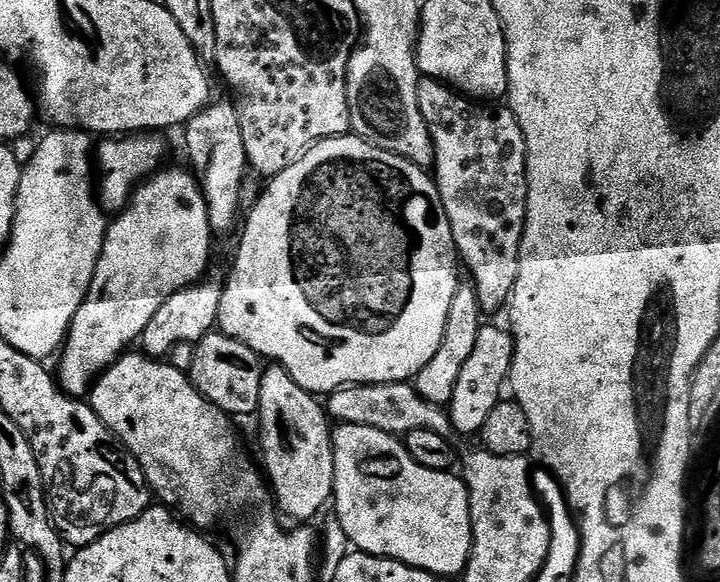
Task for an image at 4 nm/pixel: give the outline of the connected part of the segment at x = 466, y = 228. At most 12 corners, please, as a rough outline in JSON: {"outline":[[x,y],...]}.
{"outline":[[421,79],[434,179],[481,313],[507,309],[528,217],[511,107]]}

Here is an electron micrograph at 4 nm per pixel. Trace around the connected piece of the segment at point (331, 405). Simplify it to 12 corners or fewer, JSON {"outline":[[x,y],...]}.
{"outline":[[411,383],[350,384],[326,400],[336,424],[397,438],[451,437],[448,413]]}

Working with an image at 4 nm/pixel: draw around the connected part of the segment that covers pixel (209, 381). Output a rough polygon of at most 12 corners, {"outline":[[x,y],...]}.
{"outline":[[209,332],[192,385],[228,417],[255,417],[264,374],[250,346]]}

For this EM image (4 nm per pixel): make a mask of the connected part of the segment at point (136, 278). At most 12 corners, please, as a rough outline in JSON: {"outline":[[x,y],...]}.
{"outline":[[166,168],[107,225],[58,356],[89,395],[166,298],[205,279],[200,183]]}

